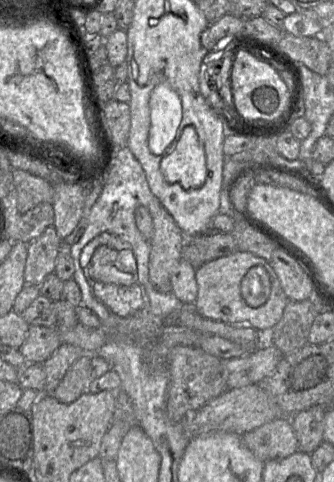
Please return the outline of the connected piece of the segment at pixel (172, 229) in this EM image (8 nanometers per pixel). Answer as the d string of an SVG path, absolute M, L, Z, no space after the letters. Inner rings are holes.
M158 199L152 200L147 209L150 212L153 224L153 235L149 240L149 280L156 290L171 292L170 279L181 259L181 249L185 242L185 236Z

